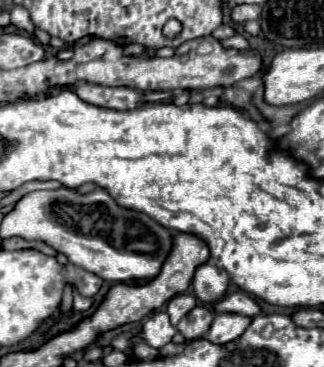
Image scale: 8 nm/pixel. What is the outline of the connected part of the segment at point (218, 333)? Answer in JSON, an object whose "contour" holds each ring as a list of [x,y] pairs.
{"contour":[[[219,313],[215,315],[213,323],[211,323],[211,329],[207,333],[207,339],[211,343],[229,343],[237,337],[243,335],[243,331],[249,327],[251,323],[251,317],[247,315],[235,315],[235,313]]]}

